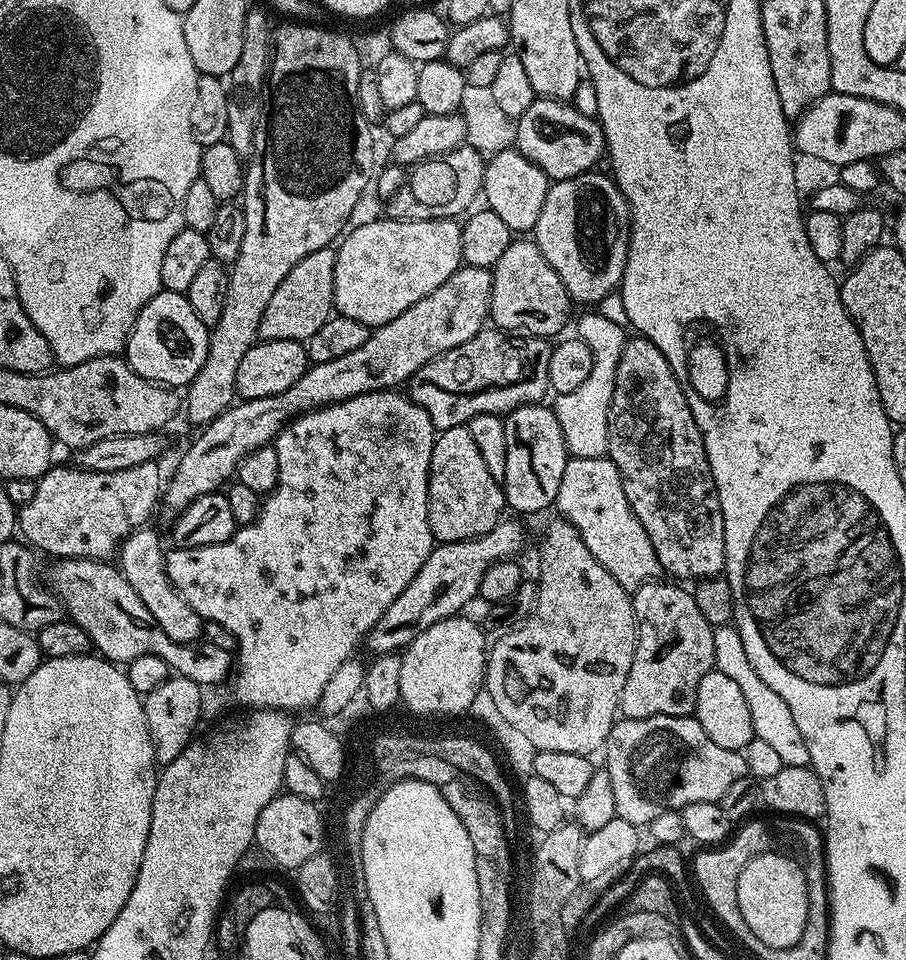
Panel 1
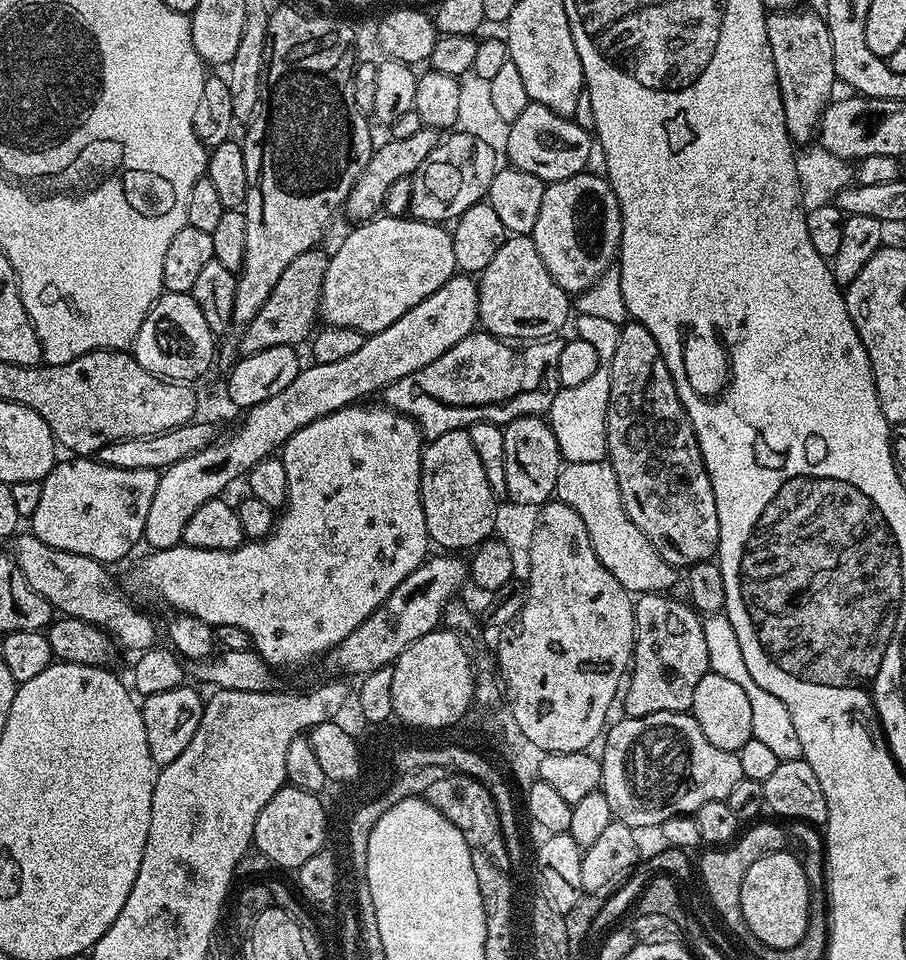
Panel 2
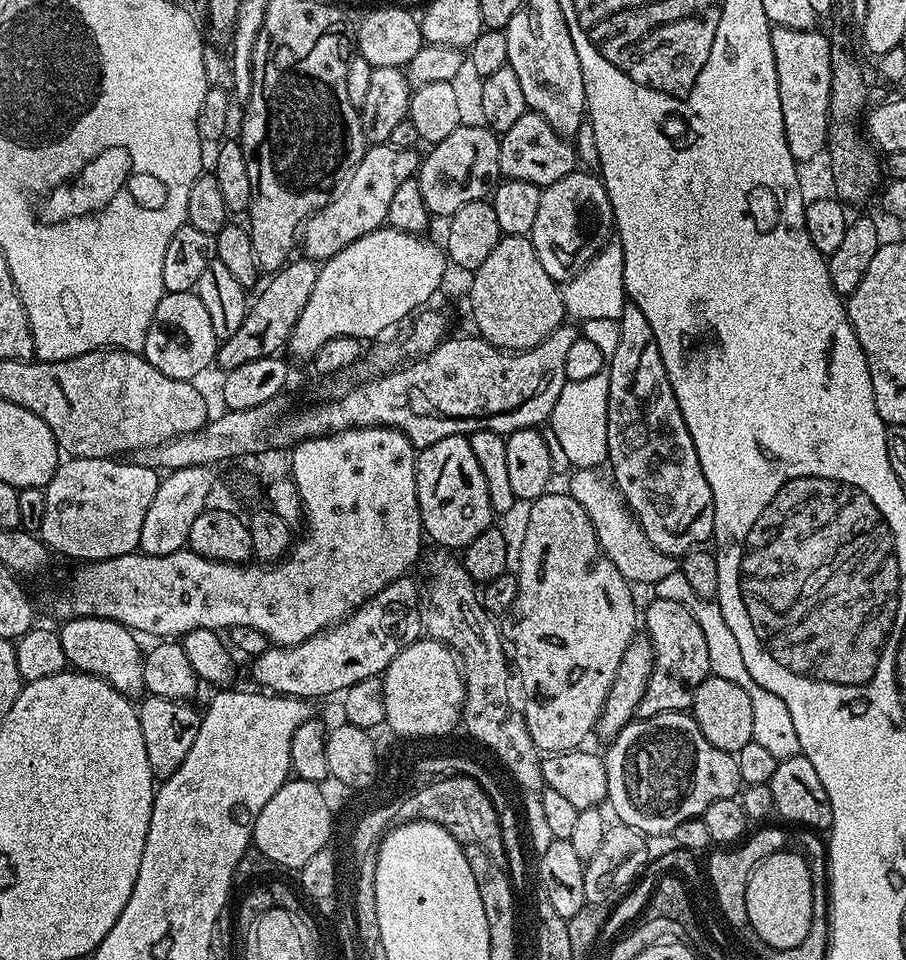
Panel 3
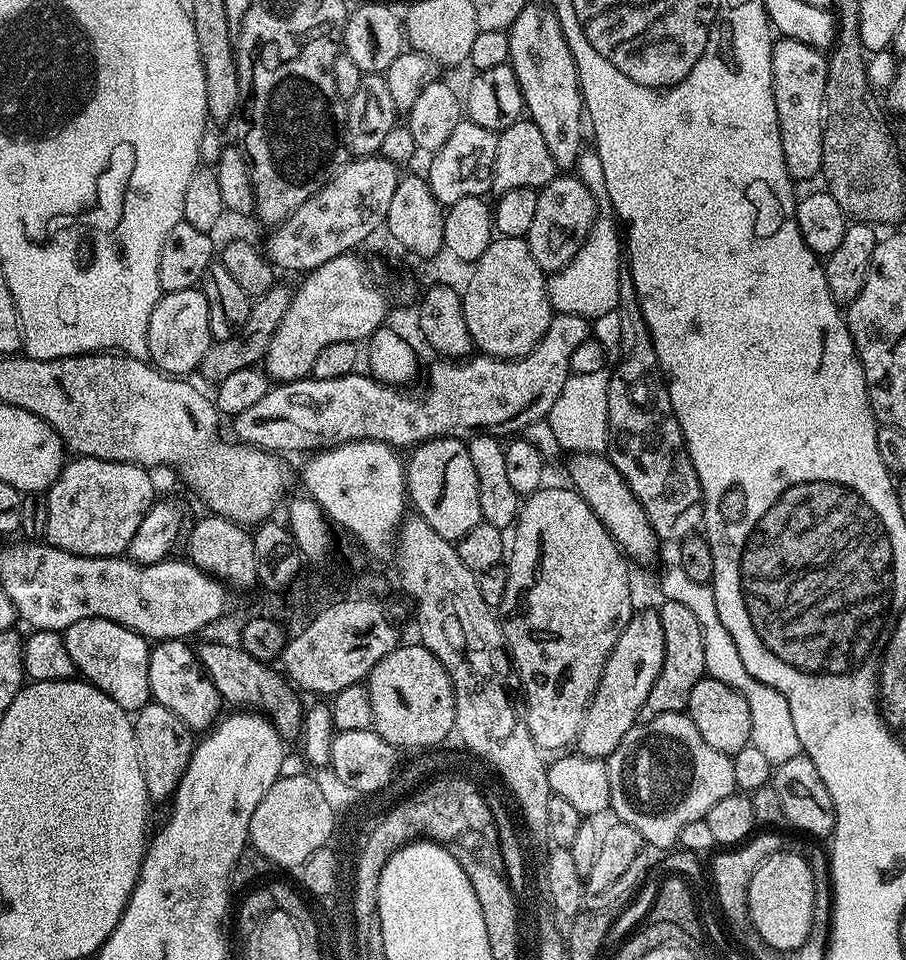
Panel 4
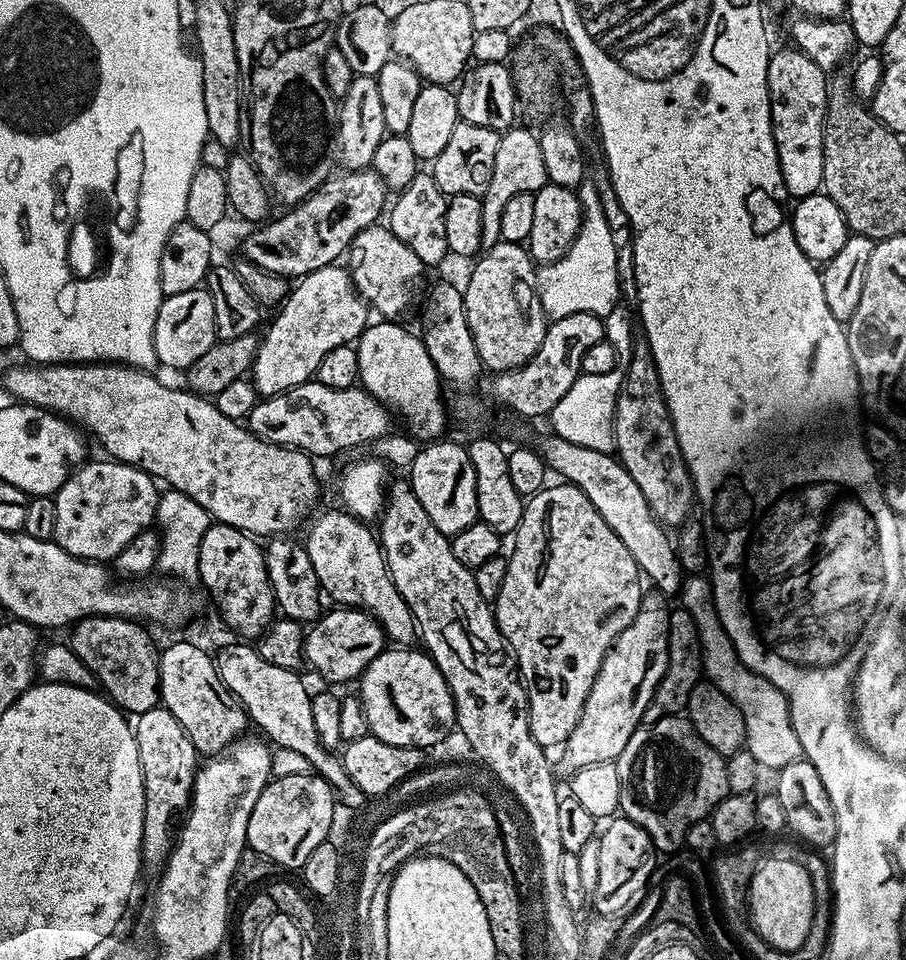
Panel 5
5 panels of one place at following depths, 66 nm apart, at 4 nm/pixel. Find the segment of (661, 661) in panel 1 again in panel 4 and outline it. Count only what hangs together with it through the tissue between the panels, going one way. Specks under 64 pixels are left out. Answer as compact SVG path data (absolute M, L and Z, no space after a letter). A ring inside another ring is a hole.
M664 600L661 605L659 605L658 611L662 618L664 661L662 670L640 711L639 719L641 721L653 720L662 714L671 712L684 712L688 706L690 690L694 690L694 682L704 679L706 675L702 626L698 626L698 618L694 618L694 610L682 606L682 602L677 600Z

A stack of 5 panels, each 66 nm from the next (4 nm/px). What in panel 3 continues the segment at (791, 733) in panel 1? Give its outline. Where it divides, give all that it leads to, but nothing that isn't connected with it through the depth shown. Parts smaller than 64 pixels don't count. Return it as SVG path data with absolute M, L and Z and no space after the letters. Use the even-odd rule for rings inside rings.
M680 571L669 574L666 578L656 582L654 591L656 591L654 592L655 599L679 602L686 606L686 610L690 610L690 614L694 614L694 622L698 622L698 626L702 626L702 635L706 638L706 654L710 654L711 675L726 678L729 682L734 682L734 686L742 686L742 690L746 690L746 694L750 698L750 706L754 709L752 738L758 742L758 746L763 746L769 754L774 754L777 762L788 760L791 756L801 755L798 734L794 731L794 721L790 719L790 710L786 710L786 702L782 702L782 698L778 698L778 694L770 694L770 690L762 690L762 686L758 686L758 682L754 682L754 678L750 678L750 670L746 670L746 662L742 662L742 650L738 650L738 642L734 642L734 634L730 634L730 626L726 626L726 618L722 614L719 603L716 600L698 598L698 594L694 594L694 589L690 587L690 582L686 582L686 574L682 574Z

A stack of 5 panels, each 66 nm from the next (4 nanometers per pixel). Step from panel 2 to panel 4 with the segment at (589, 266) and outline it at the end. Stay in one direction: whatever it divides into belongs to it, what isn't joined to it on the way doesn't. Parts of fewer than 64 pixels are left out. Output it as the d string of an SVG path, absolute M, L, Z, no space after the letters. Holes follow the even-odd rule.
M558 174L548 185L539 189L538 207L526 239L530 246L530 254L534 254L534 262L538 262L538 266L545 274L561 272L576 257L578 250L584 247L590 230L595 226L597 215L594 194L586 190L584 183L575 174Z

